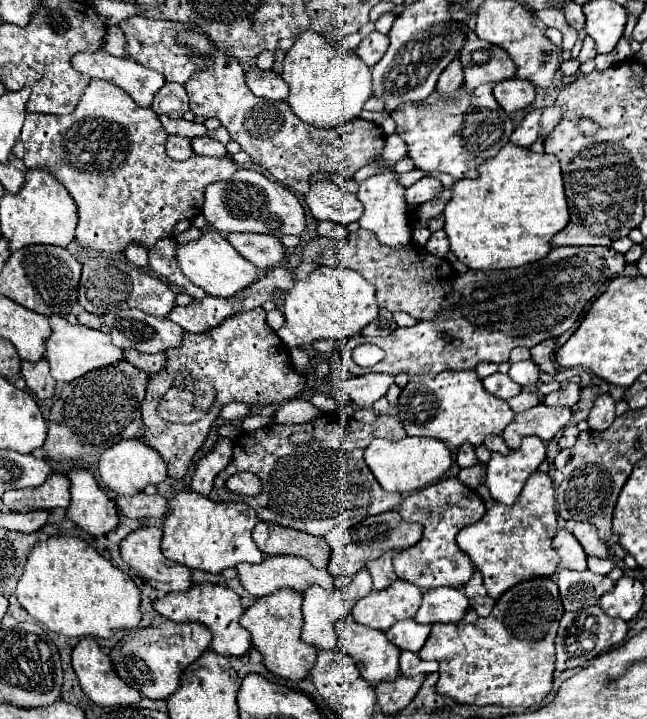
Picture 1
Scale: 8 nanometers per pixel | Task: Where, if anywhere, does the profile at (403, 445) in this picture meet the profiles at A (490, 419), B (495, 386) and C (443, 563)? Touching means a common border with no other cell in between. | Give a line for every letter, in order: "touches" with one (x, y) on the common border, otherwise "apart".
A: touches (428, 437)
B: apart
C: touches (425, 486)

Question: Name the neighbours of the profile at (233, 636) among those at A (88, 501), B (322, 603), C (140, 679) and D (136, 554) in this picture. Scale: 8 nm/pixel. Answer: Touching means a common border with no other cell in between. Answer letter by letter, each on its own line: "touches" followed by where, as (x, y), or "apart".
A: apart
B: apart
C: touches (194, 621)
D: touches (180, 591)

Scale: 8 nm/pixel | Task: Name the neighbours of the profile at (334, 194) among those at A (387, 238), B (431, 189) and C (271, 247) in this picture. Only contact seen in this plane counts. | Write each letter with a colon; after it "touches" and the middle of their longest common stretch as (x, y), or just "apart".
A: touches (362, 206)
B: apart
C: apart

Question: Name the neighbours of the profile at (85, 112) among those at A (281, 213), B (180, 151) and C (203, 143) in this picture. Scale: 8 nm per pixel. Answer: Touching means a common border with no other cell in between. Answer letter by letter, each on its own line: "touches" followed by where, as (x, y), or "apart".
A: touches (212, 183)
B: touches (172, 157)
C: touches (210, 156)

